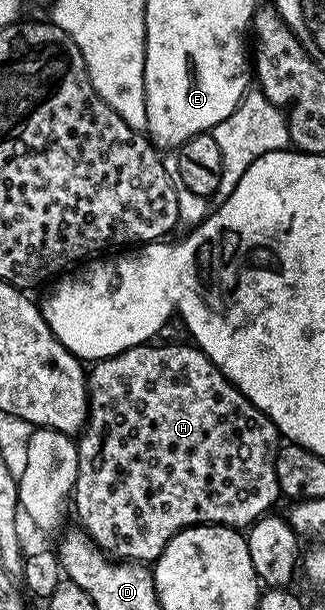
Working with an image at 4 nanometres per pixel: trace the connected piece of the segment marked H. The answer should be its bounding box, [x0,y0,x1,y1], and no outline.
[72,343,280,564]

